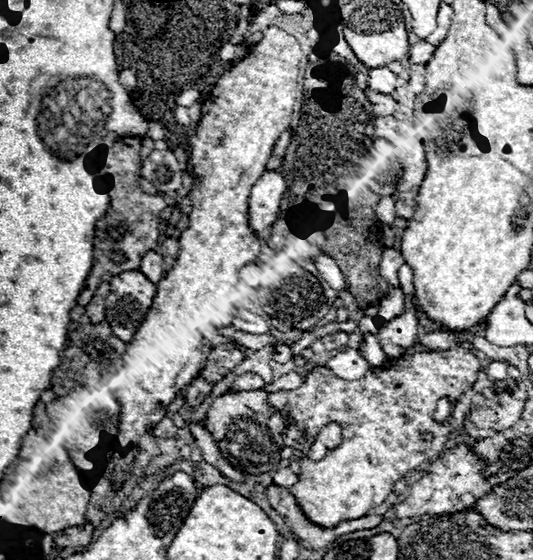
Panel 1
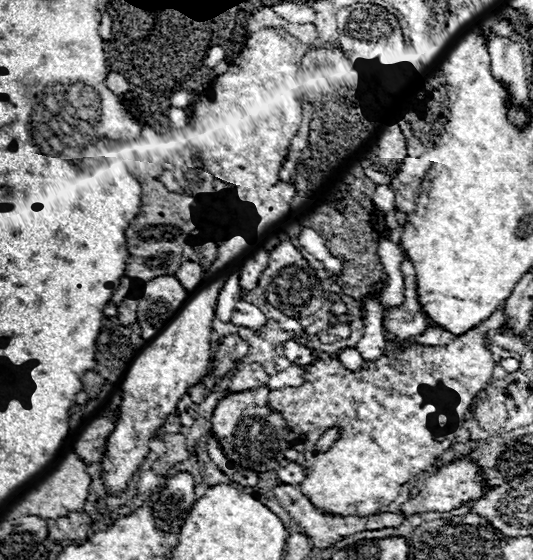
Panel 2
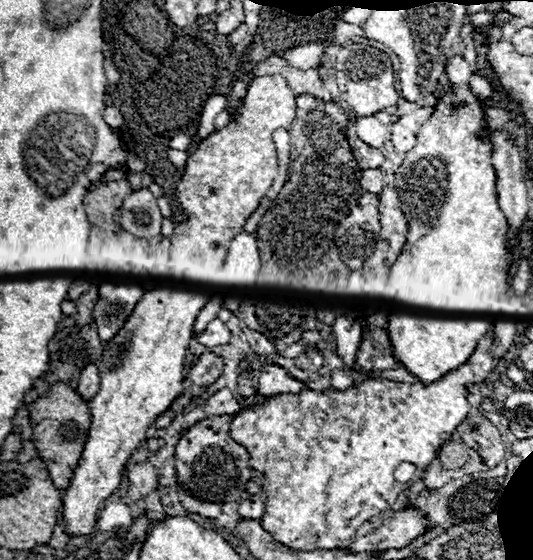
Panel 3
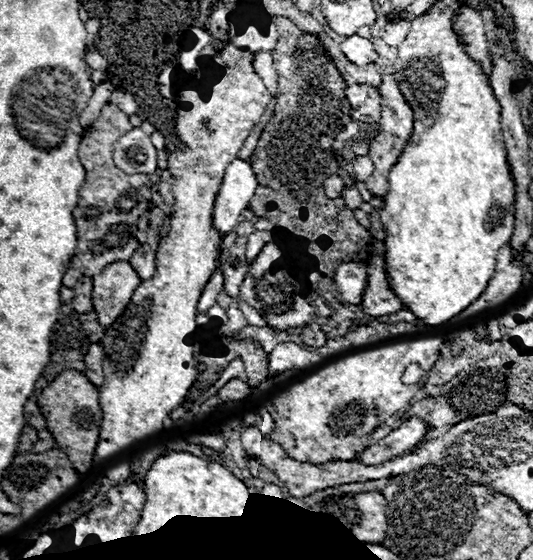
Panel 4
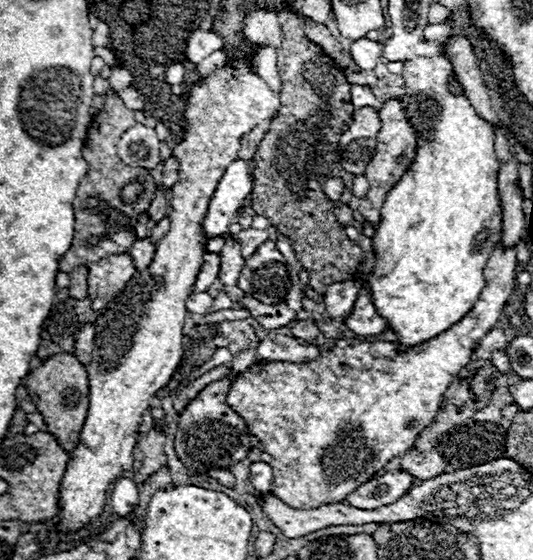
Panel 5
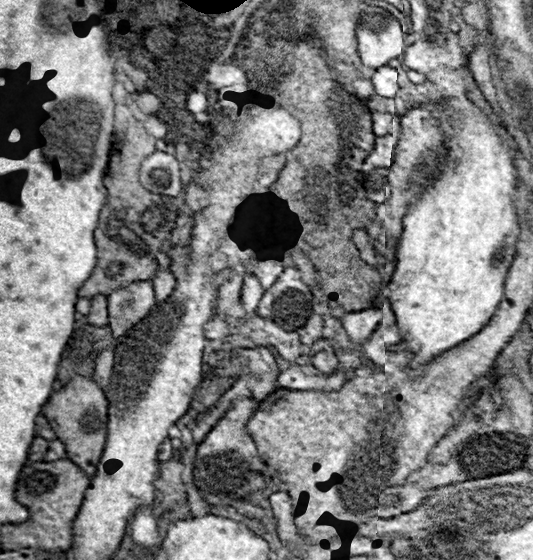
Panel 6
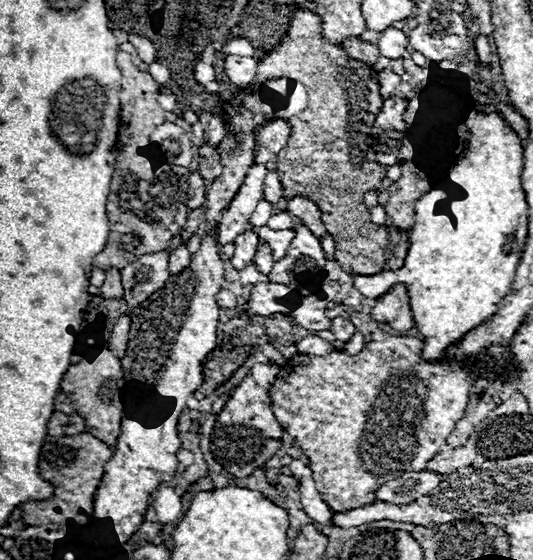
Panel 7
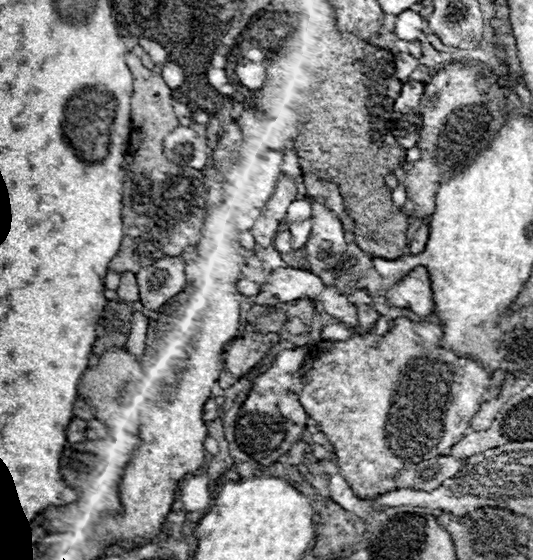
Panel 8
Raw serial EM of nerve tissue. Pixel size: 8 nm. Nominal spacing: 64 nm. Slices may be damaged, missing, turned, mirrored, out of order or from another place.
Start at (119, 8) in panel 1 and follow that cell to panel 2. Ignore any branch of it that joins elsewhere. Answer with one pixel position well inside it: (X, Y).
(107, 23)

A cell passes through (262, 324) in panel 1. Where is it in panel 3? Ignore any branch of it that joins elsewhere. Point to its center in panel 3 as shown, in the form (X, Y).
(218, 334)

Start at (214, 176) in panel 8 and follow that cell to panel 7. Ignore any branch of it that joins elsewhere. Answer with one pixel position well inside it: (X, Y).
(197, 185)

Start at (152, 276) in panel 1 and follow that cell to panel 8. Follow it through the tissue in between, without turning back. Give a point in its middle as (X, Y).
(198, 270)

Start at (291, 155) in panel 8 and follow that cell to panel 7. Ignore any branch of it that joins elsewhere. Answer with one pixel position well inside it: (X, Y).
(273, 188)

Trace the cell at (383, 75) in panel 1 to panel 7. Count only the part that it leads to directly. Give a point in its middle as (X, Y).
(393, 45)

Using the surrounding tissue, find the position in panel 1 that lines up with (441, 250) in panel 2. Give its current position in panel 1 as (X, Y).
(436, 255)

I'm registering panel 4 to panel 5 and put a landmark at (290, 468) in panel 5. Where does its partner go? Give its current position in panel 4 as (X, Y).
(292, 422)

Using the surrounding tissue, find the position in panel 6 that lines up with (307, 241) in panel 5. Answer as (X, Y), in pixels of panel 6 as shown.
(328, 270)

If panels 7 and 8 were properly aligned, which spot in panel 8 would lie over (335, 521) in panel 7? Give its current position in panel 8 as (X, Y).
(362, 506)

